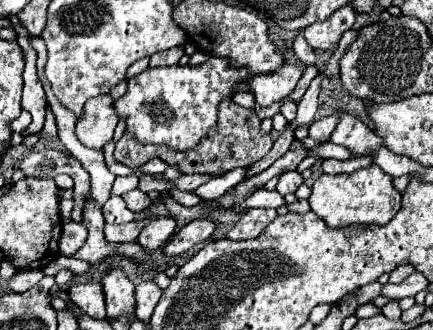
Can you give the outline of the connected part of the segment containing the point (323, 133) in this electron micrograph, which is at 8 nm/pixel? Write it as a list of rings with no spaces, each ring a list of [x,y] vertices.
[[[325,116],[325,118],[319,118],[315,120],[311,126],[309,126],[309,136],[317,142],[329,142],[335,126],[337,126],[339,118],[337,116]]]

